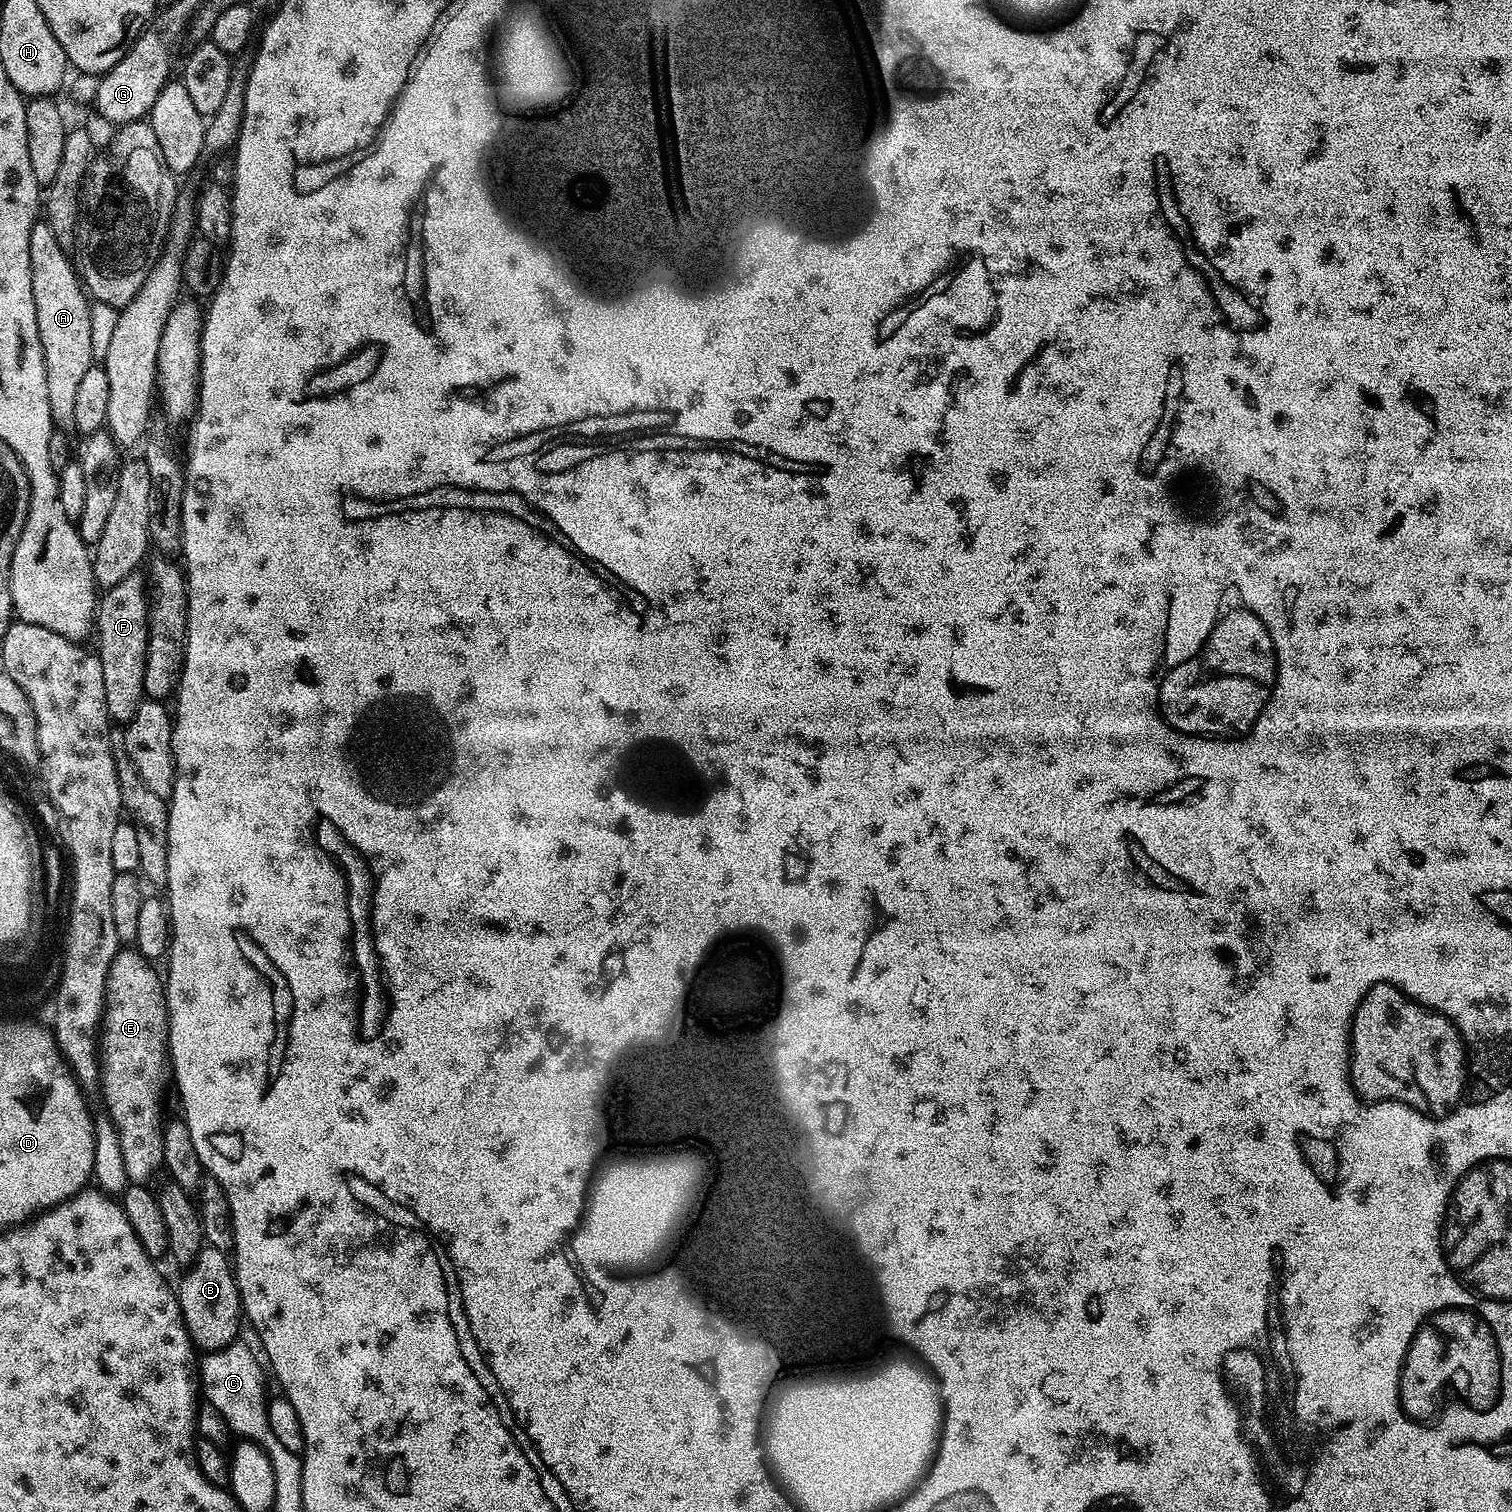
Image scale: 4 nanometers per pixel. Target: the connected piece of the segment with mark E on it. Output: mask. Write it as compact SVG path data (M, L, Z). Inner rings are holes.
M128 946L123 950L117 951L116 957L110 962L108 977L104 982L104 1011L102 1019L98 1025L98 1061L100 1063L100 1078L98 1089L104 1095L104 1108L108 1111L110 1127L114 1129L118 1136L118 1146L122 1148L122 1162L126 1162L126 1174L129 1181L133 1184L148 1184L151 1176L156 1171L164 1168L164 1130L166 1119L164 1120L164 1095L170 1092L170 1057L168 1054L168 998L166 995L166 984L156 973L157 965L137 952L135 947Z

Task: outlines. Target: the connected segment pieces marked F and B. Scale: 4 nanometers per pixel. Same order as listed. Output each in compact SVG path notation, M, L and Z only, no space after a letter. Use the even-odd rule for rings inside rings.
M133 574L123 578L117 585L107 589L99 597L96 618L94 621L95 651L100 658L102 666L102 682L106 690L106 706L108 715L117 725L127 725L134 718L138 706L144 703L144 671L146 670L146 656L148 650L148 609L150 607L150 596L146 591L146 580Z
M204 1246L195 1262L183 1274L184 1281L178 1284L178 1295L184 1325L193 1345L199 1351L201 1348L201 1353L207 1354L237 1343L240 1320L242 1324L242 1305L229 1253L222 1248Z

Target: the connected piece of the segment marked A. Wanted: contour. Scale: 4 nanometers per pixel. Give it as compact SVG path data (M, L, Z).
M37 222L30 230L30 290L34 294L34 314L38 318L38 338L44 355L46 394L50 398L52 423L72 426L78 385L86 370L94 366L90 350L90 300L51 227L55 228L51 223Z

